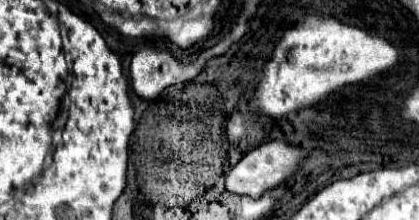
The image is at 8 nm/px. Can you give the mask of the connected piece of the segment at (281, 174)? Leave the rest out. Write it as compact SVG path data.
M282 140L266 142L254 150L250 150L248 154L244 154L242 160L228 172L226 190L230 194L238 194L238 196L260 198L260 194L264 190L276 188L280 182L290 178L294 174L294 170L298 168L298 164L300 164L300 148L294 148Z

